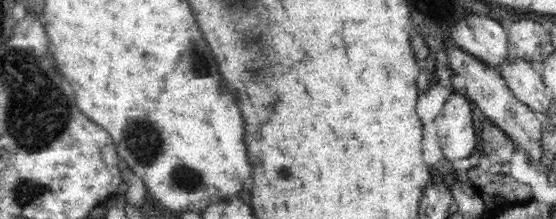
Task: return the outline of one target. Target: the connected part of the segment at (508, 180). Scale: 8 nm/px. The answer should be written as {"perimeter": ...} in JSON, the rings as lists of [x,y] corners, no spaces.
{"perimeter":[[[472,167],[468,170],[469,183],[479,190],[480,193],[491,196],[503,197],[510,200],[527,200],[532,195],[531,186],[515,180],[511,175],[502,173],[493,174],[490,171],[484,172],[479,167]]]}

